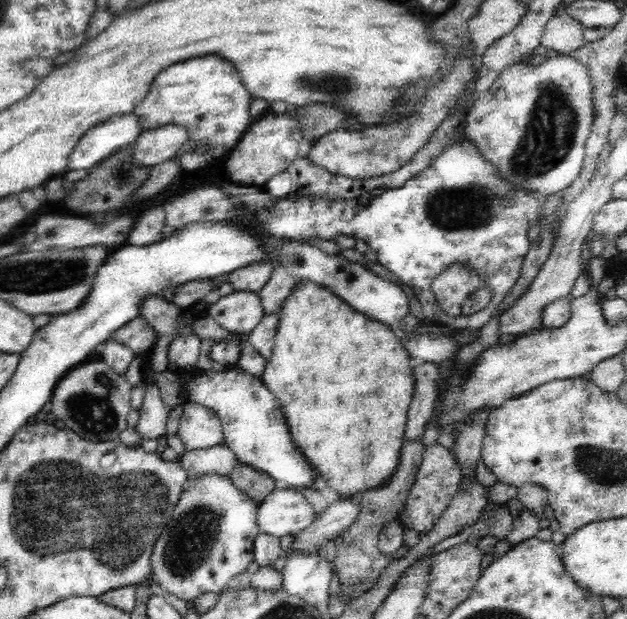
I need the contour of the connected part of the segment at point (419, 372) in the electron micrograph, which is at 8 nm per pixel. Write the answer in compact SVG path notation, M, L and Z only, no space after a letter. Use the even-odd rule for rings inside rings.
M423 362L414 368L414 397L408 410L408 419L404 430L404 442L417 440L423 435L430 421L438 395L439 365Z

